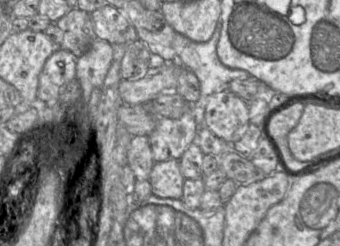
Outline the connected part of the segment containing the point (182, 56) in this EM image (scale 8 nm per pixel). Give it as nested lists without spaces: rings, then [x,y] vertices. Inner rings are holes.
[[[220,18],[212,37],[203,43],[175,33],[172,47],[177,62],[193,72],[199,82],[201,96],[206,99],[222,90],[229,90],[228,84],[235,79],[248,79],[252,75],[243,69],[225,66],[218,58],[216,47],[221,34]]]

